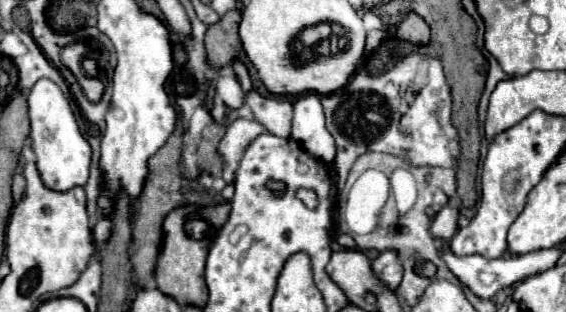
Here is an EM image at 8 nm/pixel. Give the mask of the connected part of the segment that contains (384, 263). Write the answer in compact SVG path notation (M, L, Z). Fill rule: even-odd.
M393 249L383 251L377 259L373 259L373 271L391 289L397 289L397 285L399 285L399 281L403 277L403 265L399 263L399 253L393 251Z

